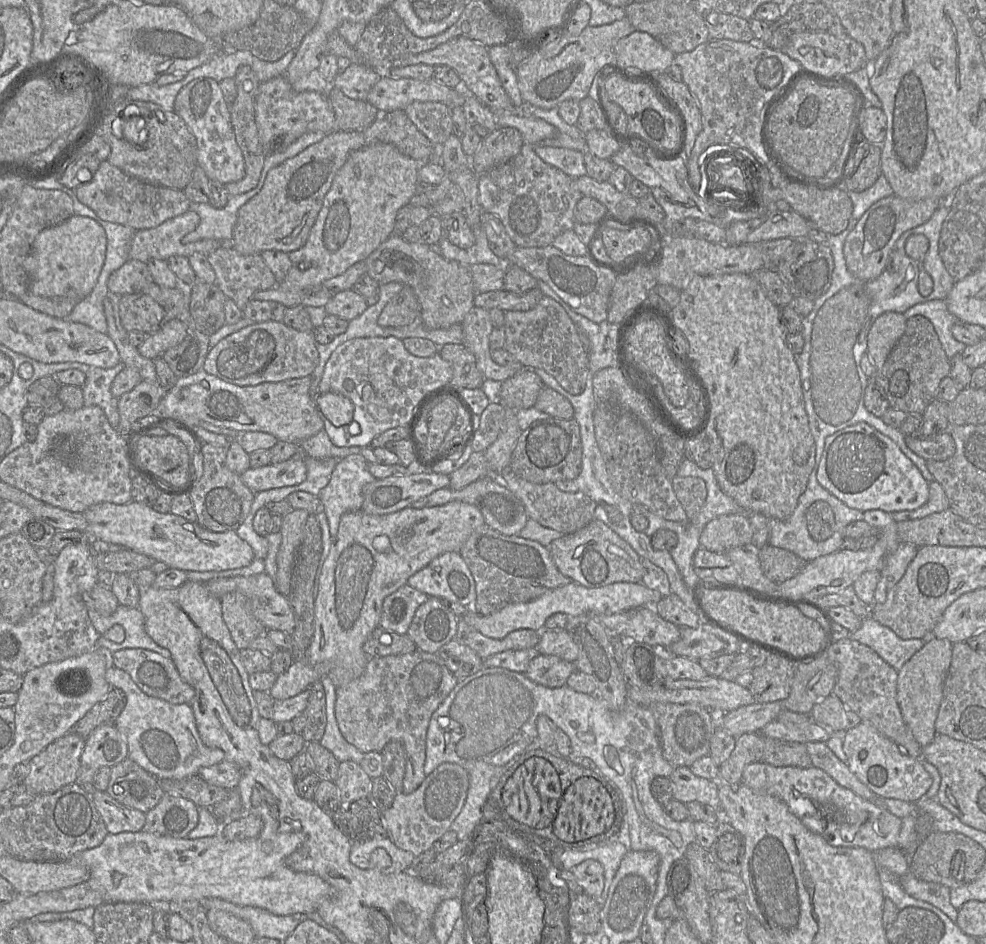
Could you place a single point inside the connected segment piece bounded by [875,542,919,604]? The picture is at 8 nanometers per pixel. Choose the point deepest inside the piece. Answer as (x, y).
(897, 563)

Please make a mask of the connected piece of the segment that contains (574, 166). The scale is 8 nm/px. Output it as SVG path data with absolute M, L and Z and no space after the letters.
M545 145L533 146L535 153L544 162L558 168L566 175L572 178L587 175L583 151Z

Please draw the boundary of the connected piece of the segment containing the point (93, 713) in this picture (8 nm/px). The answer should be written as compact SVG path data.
M111 687L107 696L94 705L73 727L72 731L86 739L93 730L103 724L115 724L126 704L124 692Z

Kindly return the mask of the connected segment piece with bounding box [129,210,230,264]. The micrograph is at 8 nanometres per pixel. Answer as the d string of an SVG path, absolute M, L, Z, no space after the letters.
M194 211L166 220L157 227L138 230L132 239L129 260L148 263L150 260L167 260L171 256L189 257L195 252L207 255L229 243L216 239L204 239L189 244L181 240L196 229L200 222Z

